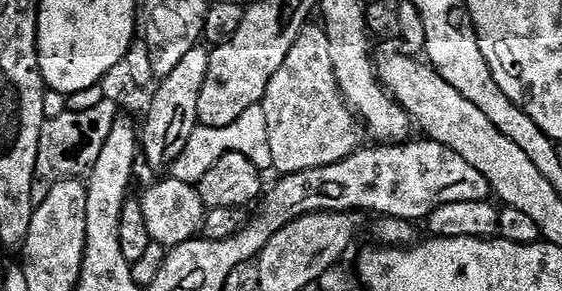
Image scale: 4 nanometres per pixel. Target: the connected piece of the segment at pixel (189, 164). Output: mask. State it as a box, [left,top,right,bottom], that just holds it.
[170,104,273,185]

